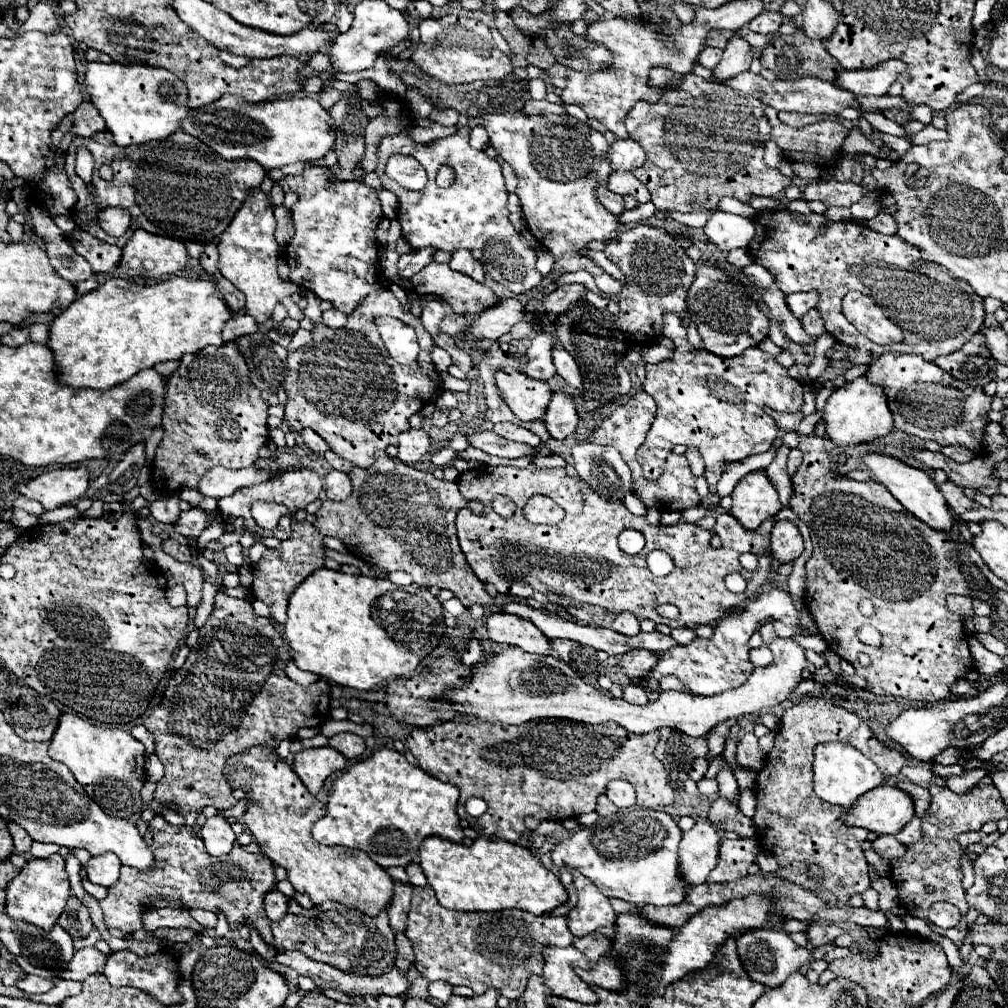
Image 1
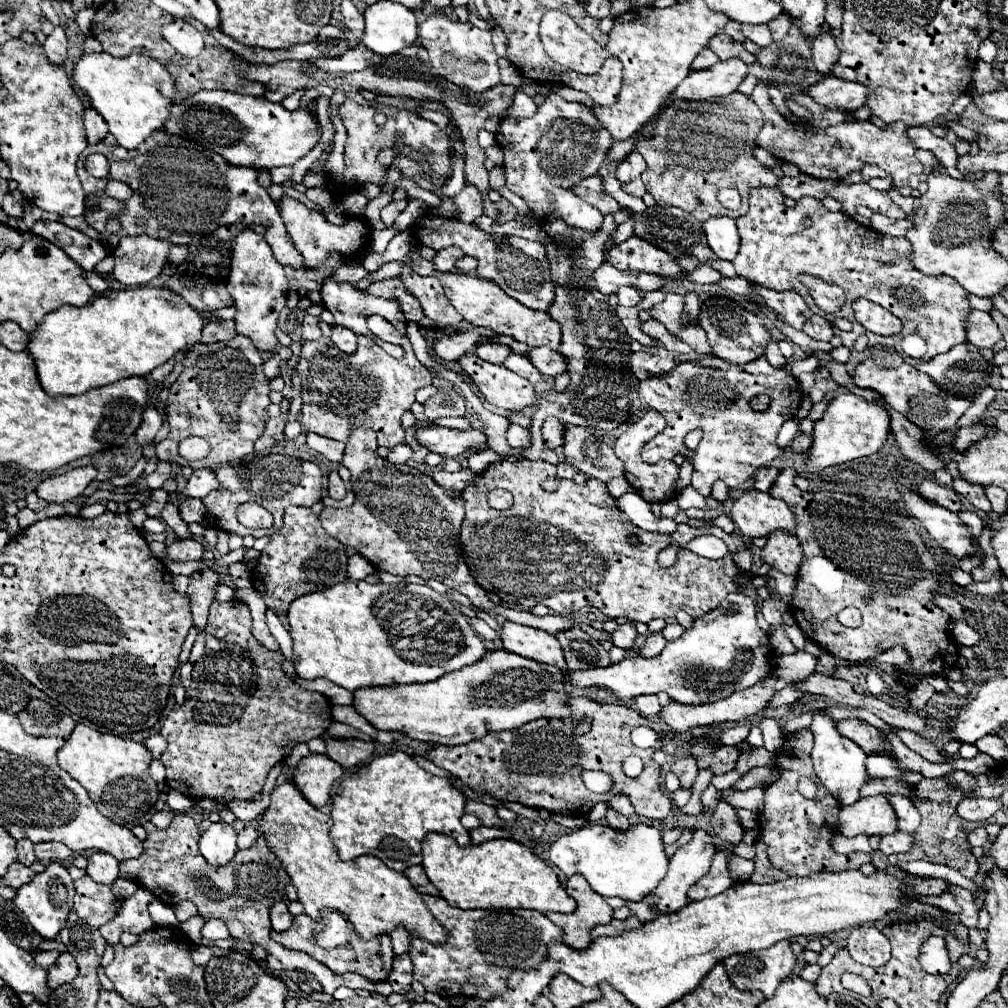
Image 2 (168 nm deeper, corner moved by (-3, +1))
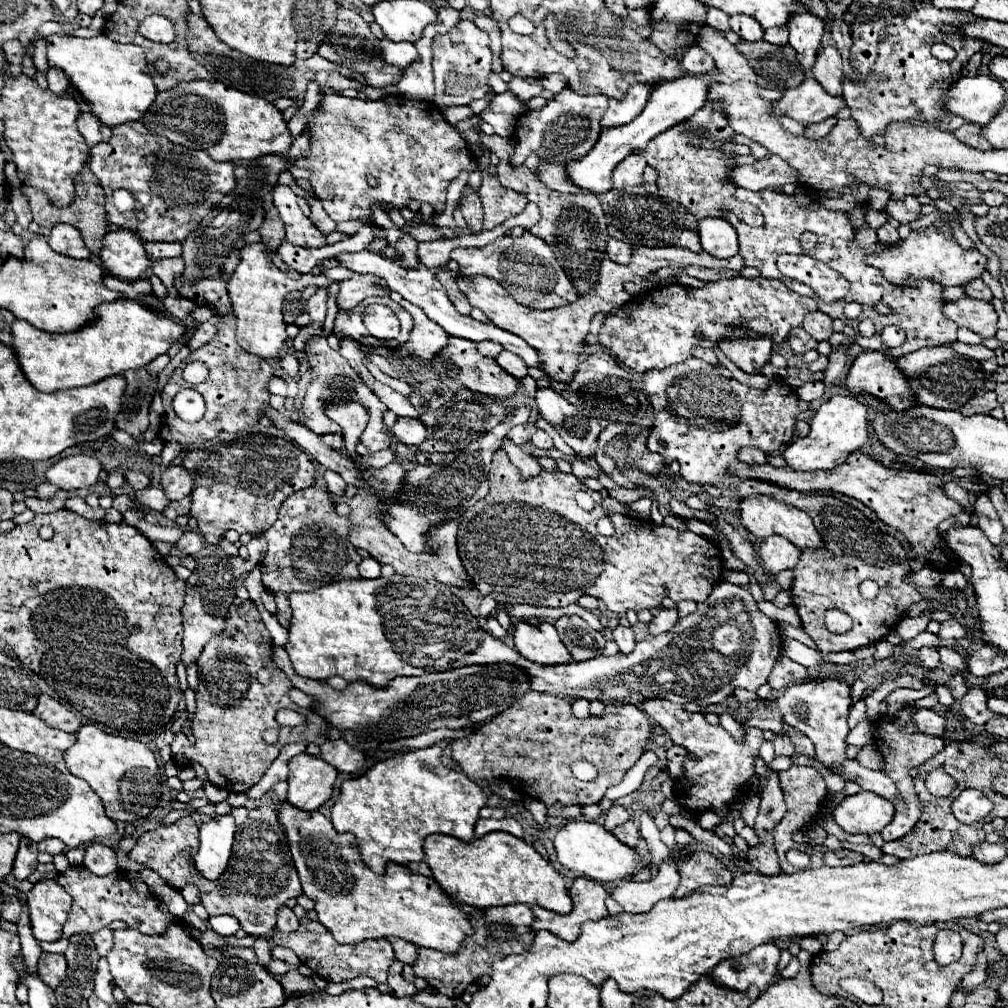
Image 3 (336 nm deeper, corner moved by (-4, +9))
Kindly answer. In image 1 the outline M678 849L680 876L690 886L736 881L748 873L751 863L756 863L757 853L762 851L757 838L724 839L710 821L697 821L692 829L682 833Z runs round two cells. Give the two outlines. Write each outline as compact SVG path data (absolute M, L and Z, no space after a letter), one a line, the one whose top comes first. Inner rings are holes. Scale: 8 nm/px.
M697 821L692 829L682 833L679 843L679 871L681 879L690 886L702 885L706 882L709 873L713 871L719 860L721 833L710 821Z
M721 837L719 860L706 882L727 883L744 877L761 850L757 838L739 838L735 841Z

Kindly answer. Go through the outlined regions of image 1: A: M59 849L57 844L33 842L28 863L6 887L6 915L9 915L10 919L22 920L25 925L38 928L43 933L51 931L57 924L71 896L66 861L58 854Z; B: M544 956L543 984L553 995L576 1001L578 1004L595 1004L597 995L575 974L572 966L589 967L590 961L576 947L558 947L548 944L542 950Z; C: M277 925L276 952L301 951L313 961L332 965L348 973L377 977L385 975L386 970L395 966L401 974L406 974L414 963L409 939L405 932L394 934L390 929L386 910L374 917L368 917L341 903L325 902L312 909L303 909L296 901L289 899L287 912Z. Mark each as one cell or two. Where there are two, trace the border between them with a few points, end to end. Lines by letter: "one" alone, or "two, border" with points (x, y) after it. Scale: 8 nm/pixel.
A: two, border (57, 854), (53, 853), (46, 858), (29, 857)
B: one
C: two, border (395, 934), (395, 950), (394, 965)

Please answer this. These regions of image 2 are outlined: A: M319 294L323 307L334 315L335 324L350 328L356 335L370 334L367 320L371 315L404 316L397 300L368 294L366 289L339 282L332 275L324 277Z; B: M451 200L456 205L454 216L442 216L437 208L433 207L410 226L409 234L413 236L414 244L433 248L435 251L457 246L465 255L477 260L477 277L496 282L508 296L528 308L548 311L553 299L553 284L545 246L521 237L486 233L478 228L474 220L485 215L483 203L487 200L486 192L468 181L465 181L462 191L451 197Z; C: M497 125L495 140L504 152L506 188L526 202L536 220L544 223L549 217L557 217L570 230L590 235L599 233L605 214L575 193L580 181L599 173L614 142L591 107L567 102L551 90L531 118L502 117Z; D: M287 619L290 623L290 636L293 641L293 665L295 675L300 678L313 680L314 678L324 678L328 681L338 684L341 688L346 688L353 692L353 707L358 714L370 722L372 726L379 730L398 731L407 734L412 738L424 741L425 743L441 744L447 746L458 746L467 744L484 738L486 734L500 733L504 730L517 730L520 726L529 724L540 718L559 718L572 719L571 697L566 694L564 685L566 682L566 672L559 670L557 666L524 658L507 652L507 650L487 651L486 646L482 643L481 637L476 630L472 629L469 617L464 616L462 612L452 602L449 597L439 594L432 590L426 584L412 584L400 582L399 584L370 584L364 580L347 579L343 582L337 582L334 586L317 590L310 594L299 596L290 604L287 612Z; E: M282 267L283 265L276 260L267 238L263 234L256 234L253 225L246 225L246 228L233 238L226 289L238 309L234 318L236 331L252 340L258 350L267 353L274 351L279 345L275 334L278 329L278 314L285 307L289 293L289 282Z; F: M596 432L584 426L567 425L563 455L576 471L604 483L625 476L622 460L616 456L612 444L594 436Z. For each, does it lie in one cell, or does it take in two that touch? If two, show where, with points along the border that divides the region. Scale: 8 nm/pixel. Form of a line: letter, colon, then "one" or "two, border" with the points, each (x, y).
A: one
B: one
C: one
D: two, border (486, 650), (476, 661), (447, 671), (429, 681), (360, 687), (353, 692)
E: one
F: one

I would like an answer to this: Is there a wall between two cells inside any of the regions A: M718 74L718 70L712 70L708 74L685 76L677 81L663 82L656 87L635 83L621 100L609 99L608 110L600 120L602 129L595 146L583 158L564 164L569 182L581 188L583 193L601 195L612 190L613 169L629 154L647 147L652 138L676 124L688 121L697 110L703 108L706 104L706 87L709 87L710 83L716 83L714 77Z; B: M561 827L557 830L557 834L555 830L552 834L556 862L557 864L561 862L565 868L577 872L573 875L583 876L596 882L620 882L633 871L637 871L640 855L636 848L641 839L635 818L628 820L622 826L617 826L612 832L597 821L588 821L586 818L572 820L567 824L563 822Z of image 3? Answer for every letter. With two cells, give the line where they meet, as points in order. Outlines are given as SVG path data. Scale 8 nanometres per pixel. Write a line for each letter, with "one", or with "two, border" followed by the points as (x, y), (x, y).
A: two, border (654, 87), (642, 110), (631, 121), (622, 125), (602, 128)
B: two, border (611, 833), (623, 842), (635, 849)

